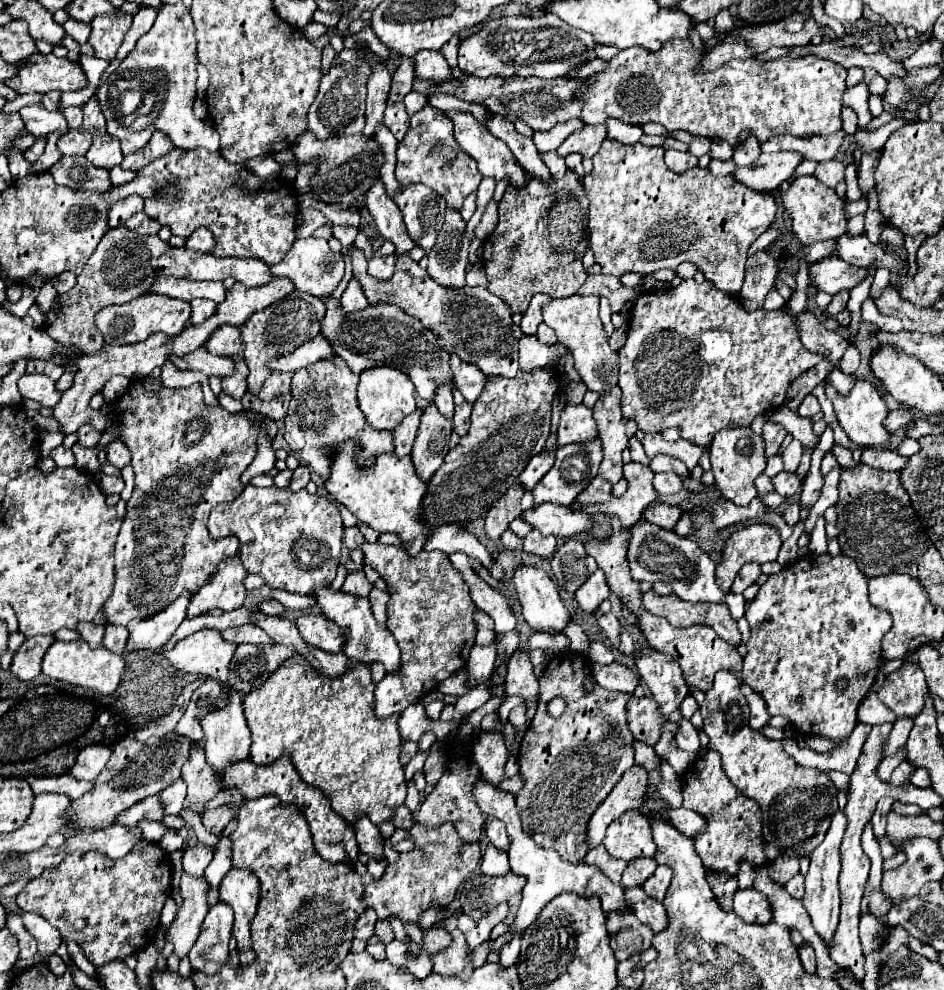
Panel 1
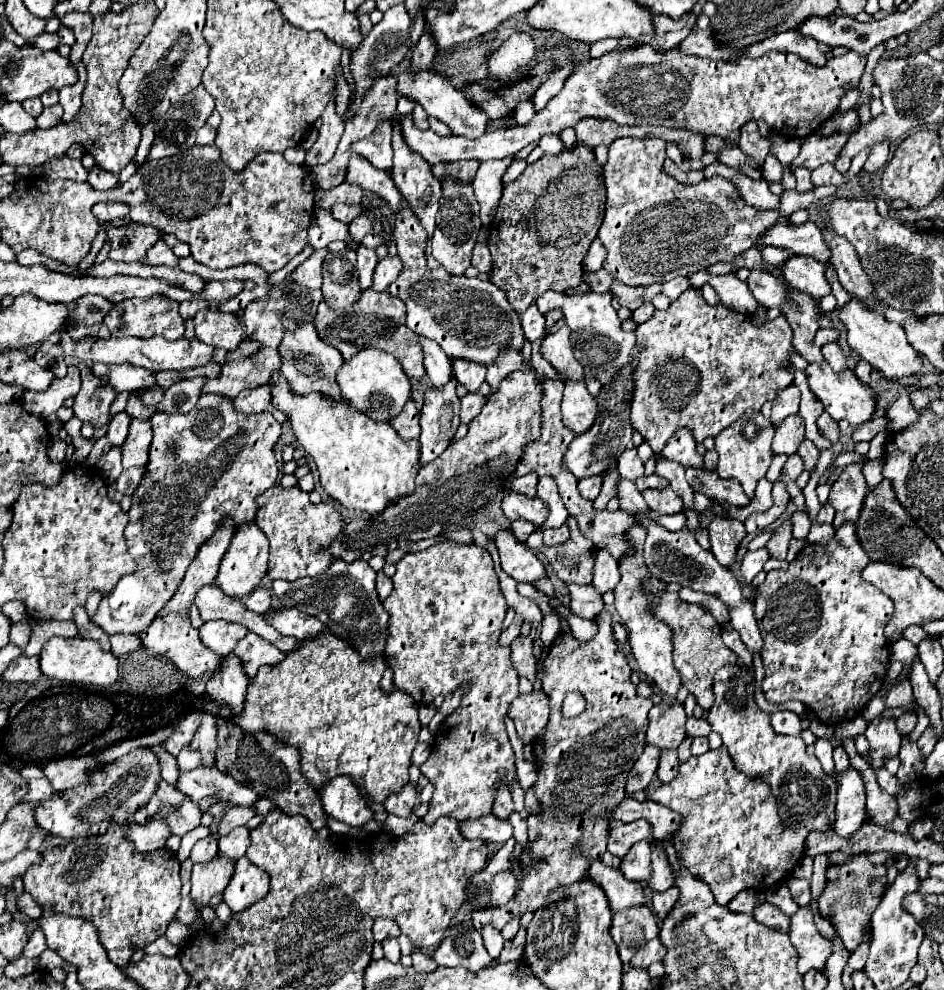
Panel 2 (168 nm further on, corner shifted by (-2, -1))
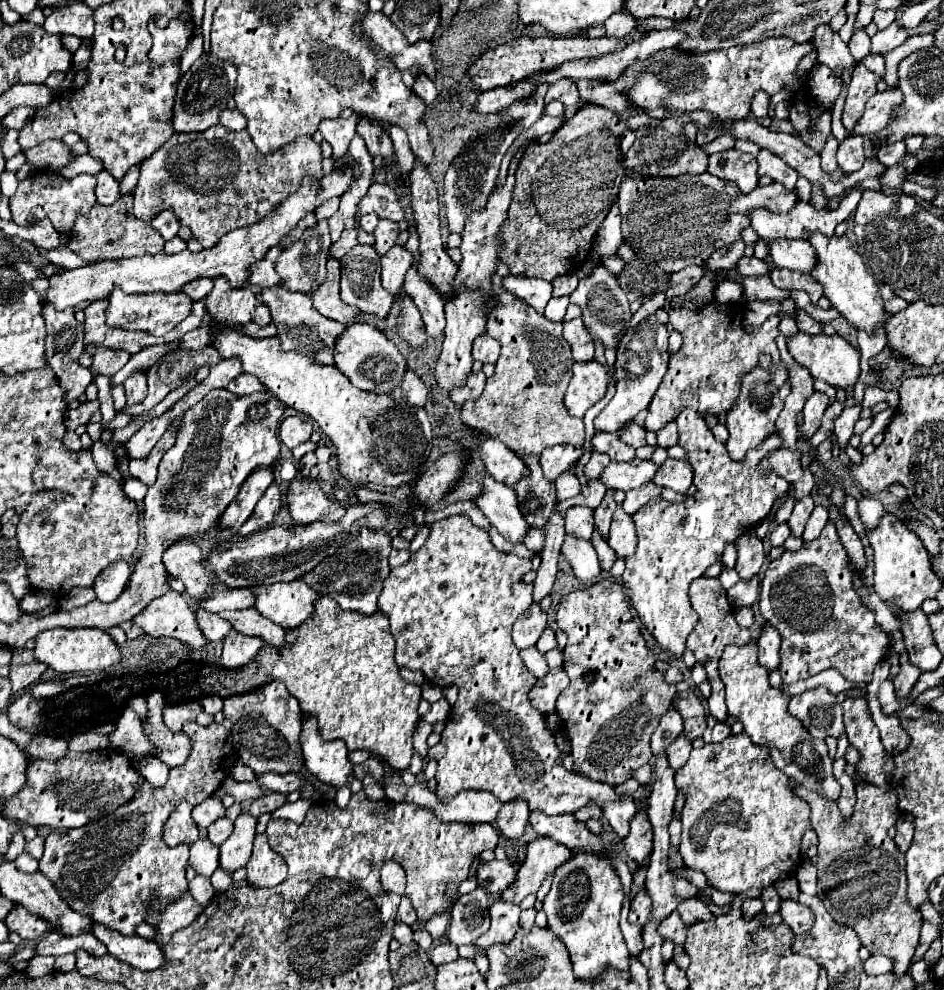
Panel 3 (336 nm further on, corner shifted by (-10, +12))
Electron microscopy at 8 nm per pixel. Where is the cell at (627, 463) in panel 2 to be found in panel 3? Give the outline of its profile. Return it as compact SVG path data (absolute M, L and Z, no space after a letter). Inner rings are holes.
M630 422L626 428L622 428L618 432L618 436L622 438L622 442L628 442L634 448L640 448L646 444L646 430L642 426L638 426L636 422Z

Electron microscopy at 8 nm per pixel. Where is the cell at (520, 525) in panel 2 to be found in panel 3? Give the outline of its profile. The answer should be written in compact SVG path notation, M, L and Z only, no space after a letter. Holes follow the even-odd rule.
M526 456L524 464L530 470L530 476L522 478L518 484L518 504L530 526L544 526L556 504L556 486L544 476L538 456Z

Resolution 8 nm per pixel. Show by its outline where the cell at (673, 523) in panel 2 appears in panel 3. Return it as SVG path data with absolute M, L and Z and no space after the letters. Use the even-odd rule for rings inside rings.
M646 482L646 486L626 492L622 507L626 513L632 515L654 498L660 498L660 492L662 492L660 486L656 486L654 482Z

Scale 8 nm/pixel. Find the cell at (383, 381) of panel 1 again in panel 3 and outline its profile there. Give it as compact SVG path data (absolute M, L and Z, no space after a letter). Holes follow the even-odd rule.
M356 320L346 326L346 330L336 338L334 344L334 366L350 378L354 386L358 386L364 392L376 392L376 394L388 394L396 388L396 382L404 376L406 360L398 352L396 344L376 326Z

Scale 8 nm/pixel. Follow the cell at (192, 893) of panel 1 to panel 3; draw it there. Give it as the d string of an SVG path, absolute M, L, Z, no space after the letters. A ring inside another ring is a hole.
M240 814L234 822L234 832L220 846L220 868L228 872L236 872L238 868L244 868L250 854L252 854L252 842L256 836L256 824L258 818L250 814Z

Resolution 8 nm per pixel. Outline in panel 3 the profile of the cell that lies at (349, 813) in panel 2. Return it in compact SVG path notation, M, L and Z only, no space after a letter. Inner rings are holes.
M302 712L302 734L300 746L304 754L306 768L316 774L322 782L342 788L350 786L352 792L362 790L362 782L352 776L352 764L348 762L346 742L324 740L318 730L318 720L312 716L304 718Z

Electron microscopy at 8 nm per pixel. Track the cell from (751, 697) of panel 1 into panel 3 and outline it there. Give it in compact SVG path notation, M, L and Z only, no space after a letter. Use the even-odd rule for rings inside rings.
M822 686L794 696L788 710L806 726L814 738L840 738L844 734L842 704L838 704L836 694Z

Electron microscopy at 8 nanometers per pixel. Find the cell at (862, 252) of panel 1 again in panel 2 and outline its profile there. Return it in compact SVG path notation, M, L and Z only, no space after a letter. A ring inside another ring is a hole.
M802 223L802 225L774 225L770 227L762 237L762 245L774 245L774 247L786 247L794 255L810 255L822 263L830 261L832 249L826 245L821 229L814 223Z

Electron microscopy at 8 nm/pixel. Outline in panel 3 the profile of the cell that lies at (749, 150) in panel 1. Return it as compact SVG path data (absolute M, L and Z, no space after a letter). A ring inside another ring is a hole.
M758 90L752 98L752 112L758 118L764 118L764 116L768 116L768 104L770 104L770 96L764 90Z

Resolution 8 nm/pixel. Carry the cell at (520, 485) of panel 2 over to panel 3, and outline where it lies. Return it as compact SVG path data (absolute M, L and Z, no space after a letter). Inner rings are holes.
M566 444L550 446L540 454L540 466L548 480L554 480L562 472L566 472L572 464L576 464L584 456L584 448L574 448Z

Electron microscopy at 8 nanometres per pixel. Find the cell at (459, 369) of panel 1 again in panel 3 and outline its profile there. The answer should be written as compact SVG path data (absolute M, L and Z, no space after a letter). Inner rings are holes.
M486 332L476 336L474 340L474 348L472 348L472 358L474 360L480 360L482 364L496 364L498 360L498 354L500 354L500 342L494 340L492 336L488 336Z

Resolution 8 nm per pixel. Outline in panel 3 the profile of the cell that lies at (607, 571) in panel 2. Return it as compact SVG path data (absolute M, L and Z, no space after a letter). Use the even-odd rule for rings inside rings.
M618 506L614 512L608 544L616 550L616 556L622 556L622 558L628 558L628 554L636 550L636 526L632 516L626 514L622 506Z

